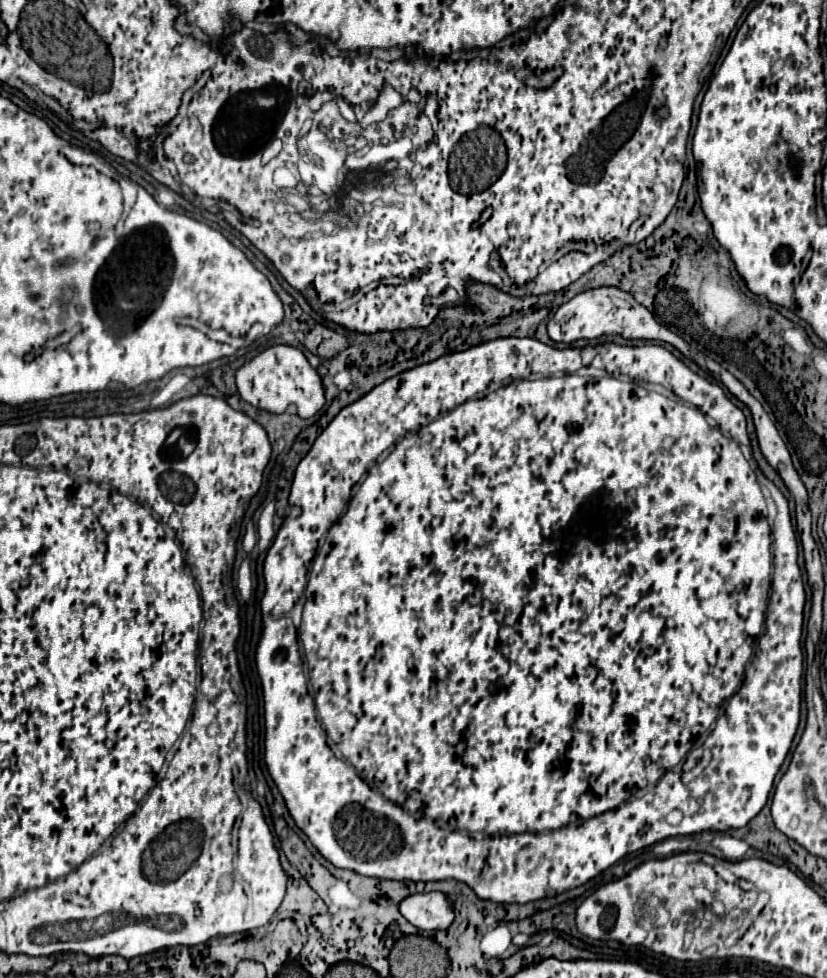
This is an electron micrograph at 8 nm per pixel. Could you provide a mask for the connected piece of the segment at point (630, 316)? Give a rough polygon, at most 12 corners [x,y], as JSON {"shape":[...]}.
{"shape":[[583,291],[549,321],[557,343],[623,335],[685,357],[691,345],[659,325],[631,293]]}

